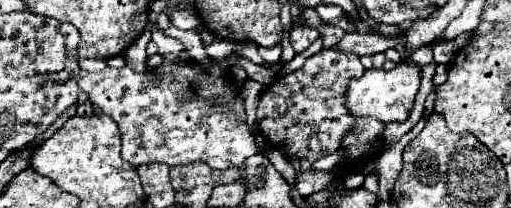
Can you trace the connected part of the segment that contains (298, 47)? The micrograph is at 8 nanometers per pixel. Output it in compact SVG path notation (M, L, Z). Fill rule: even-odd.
M295 26L291 30L291 46L297 54L307 50L317 38L319 38L319 32L315 28L309 28L309 26Z

